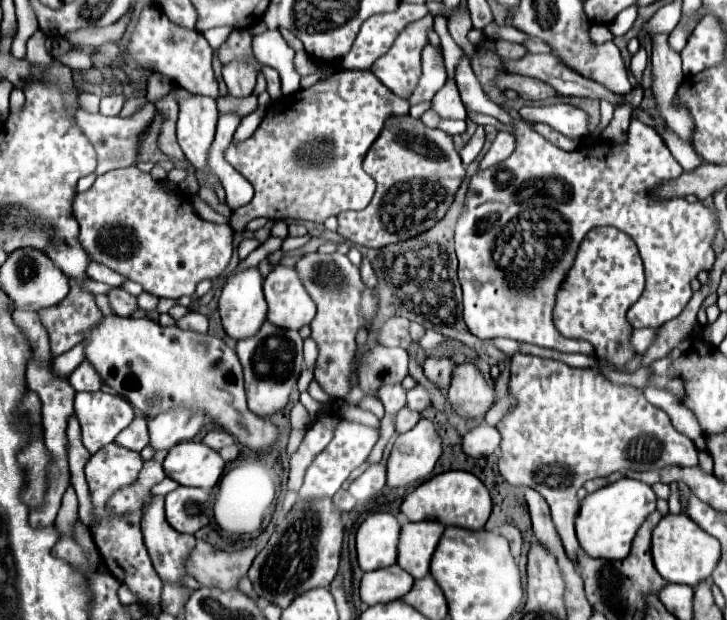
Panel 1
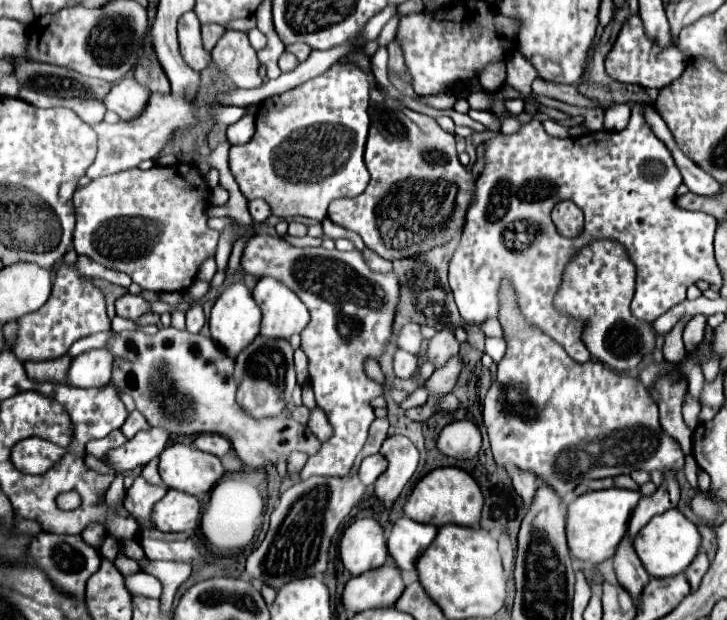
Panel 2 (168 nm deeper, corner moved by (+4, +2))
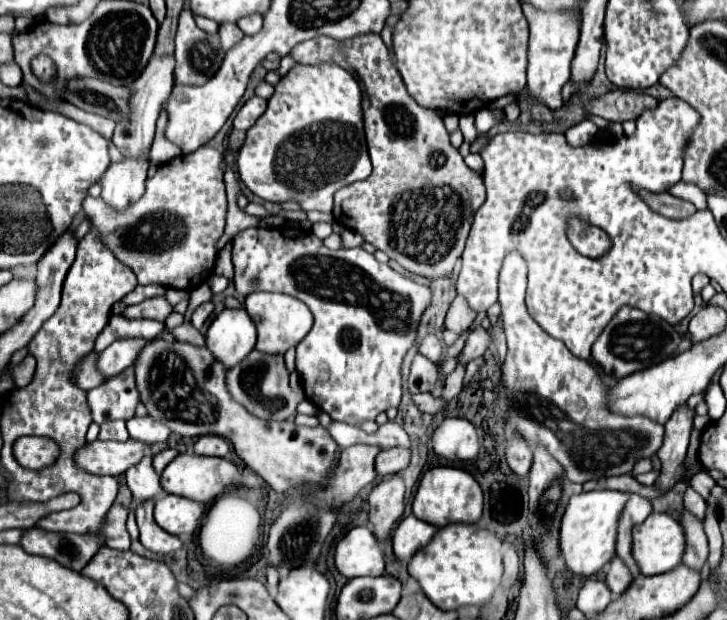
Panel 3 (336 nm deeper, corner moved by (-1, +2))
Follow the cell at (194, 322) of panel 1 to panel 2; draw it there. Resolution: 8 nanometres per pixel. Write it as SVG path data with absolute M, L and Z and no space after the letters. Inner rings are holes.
M194 304L188 308L186 312L186 330L190 332L200 332L202 326L204 326L206 318L204 318L204 312L202 312L202 306L200 304Z

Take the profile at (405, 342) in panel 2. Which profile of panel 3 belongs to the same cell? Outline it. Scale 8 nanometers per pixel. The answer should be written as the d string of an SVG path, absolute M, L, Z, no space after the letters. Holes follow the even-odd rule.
M427 334L423 338L423 342L419 344L419 352L423 356L427 356L431 362L441 362L443 358L443 346L441 346L441 340L435 336L435 334Z

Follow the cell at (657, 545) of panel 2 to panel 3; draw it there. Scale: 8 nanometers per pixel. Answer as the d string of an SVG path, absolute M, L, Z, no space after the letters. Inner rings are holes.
M651 512L645 522L633 526L633 558L641 570L643 576L655 576L673 570L677 564L681 564L685 550L685 534L681 524L667 516L667 514L657 514Z

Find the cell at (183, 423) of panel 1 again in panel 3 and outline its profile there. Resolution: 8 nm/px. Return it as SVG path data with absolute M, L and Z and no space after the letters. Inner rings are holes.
M139 440L125 442L85 442L75 454L75 464L89 474L105 474L117 476L123 474L129 466L135 466L149 446Z

